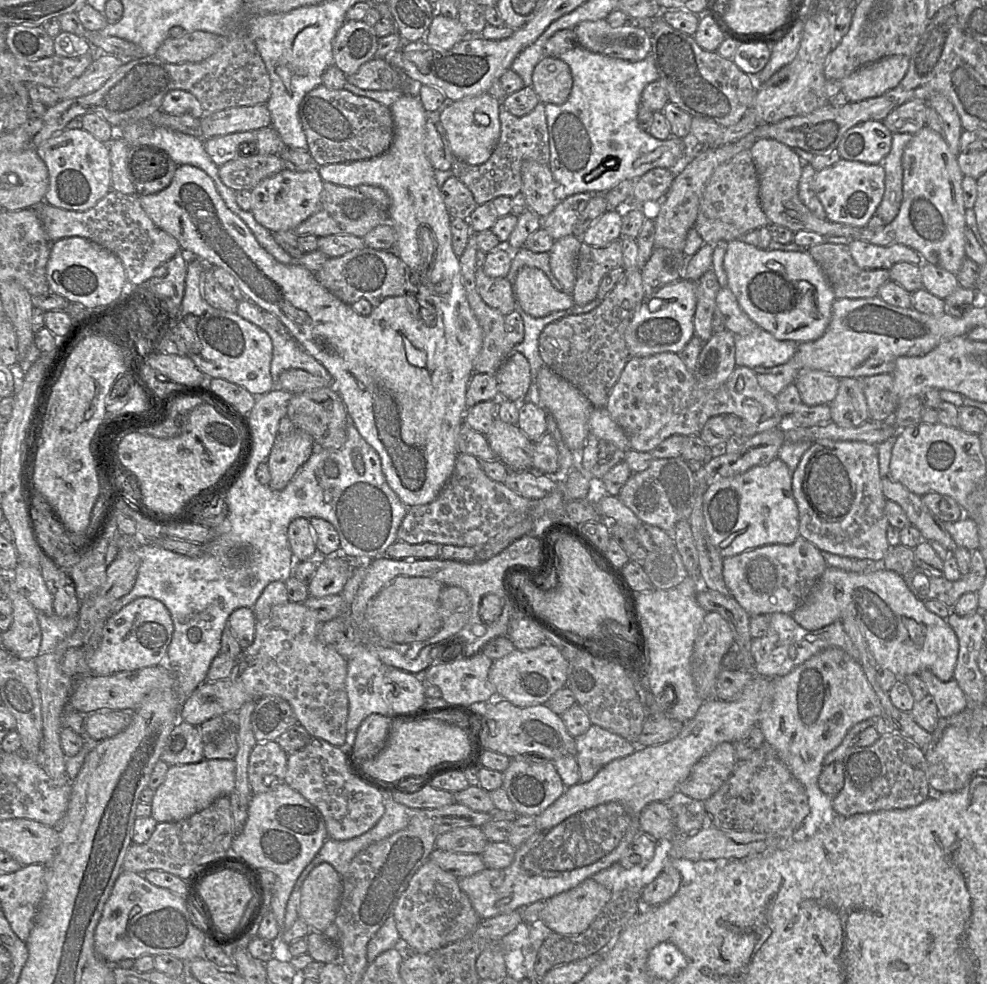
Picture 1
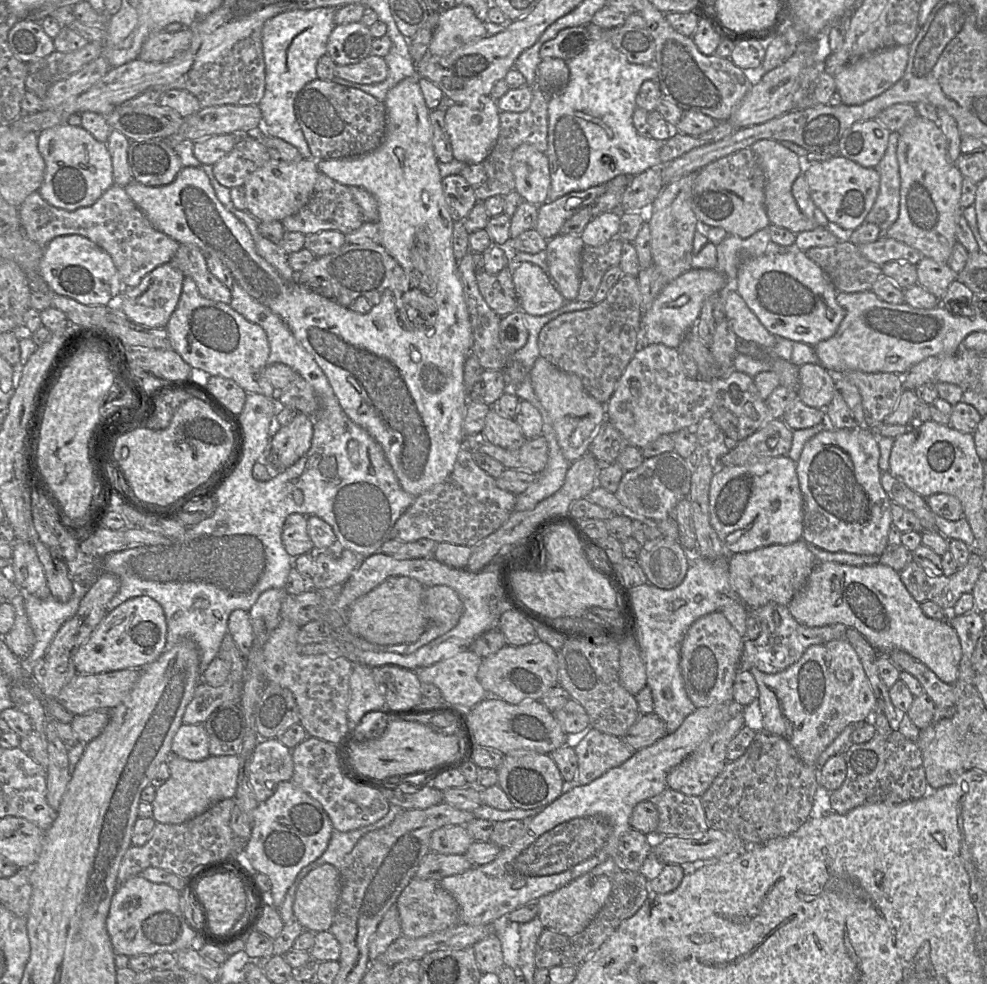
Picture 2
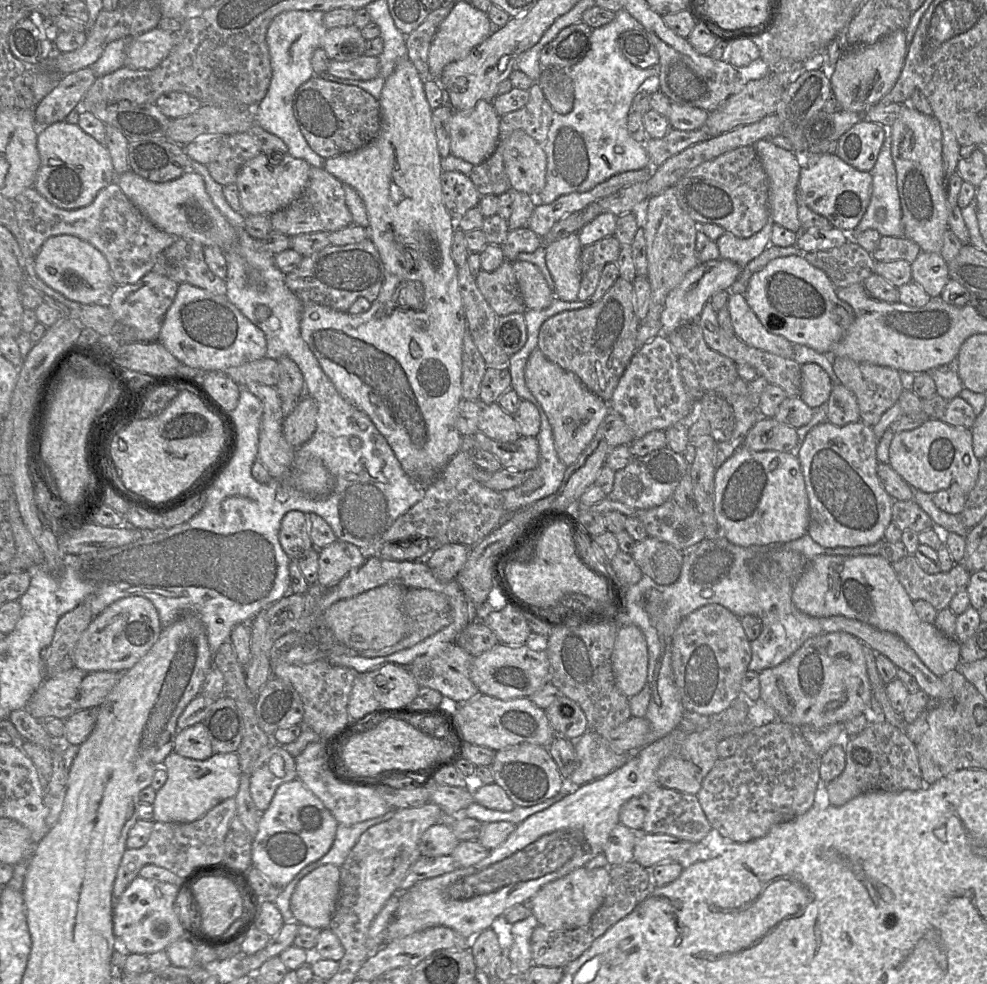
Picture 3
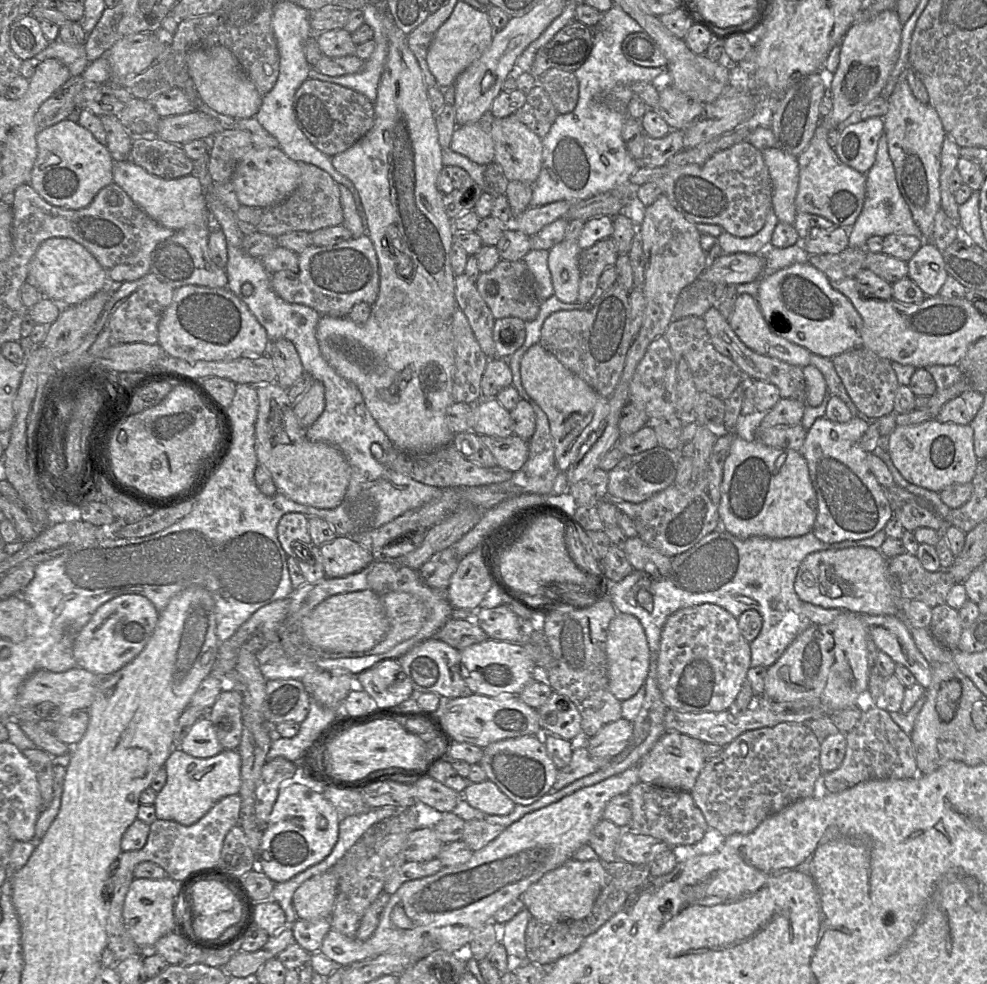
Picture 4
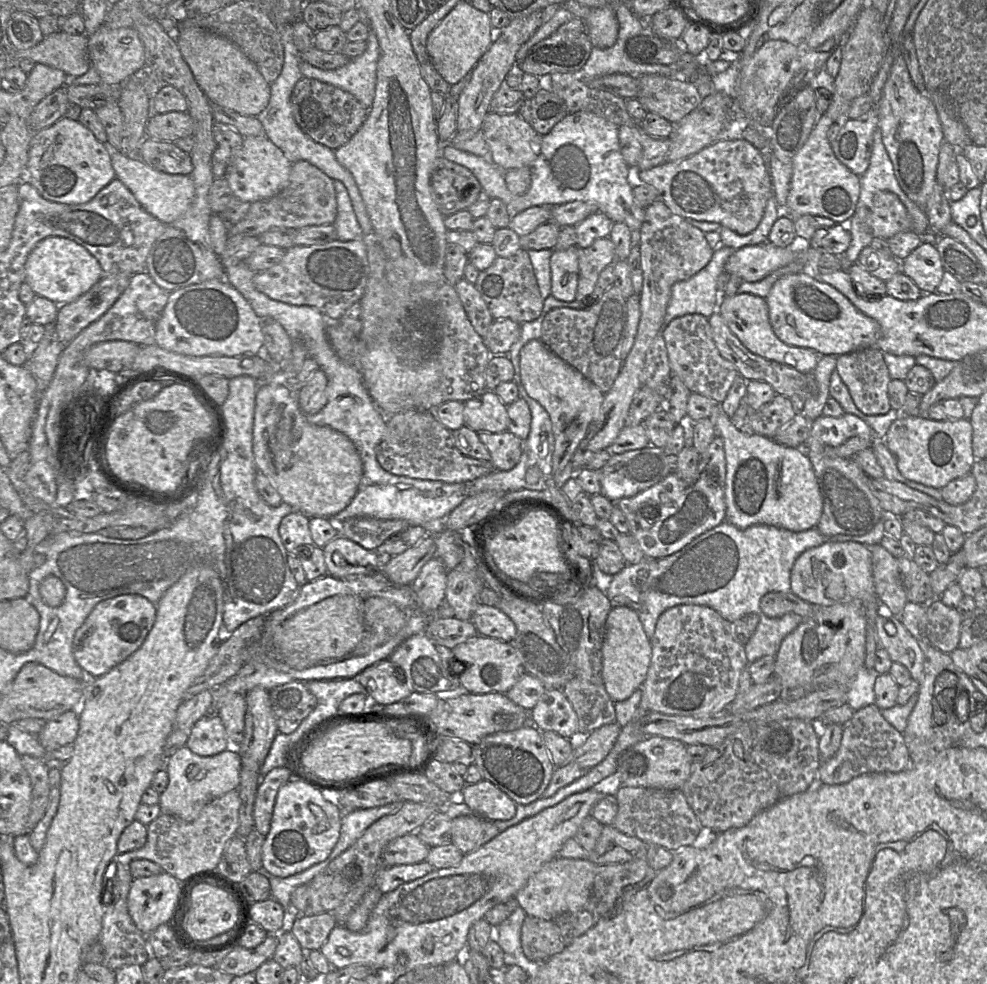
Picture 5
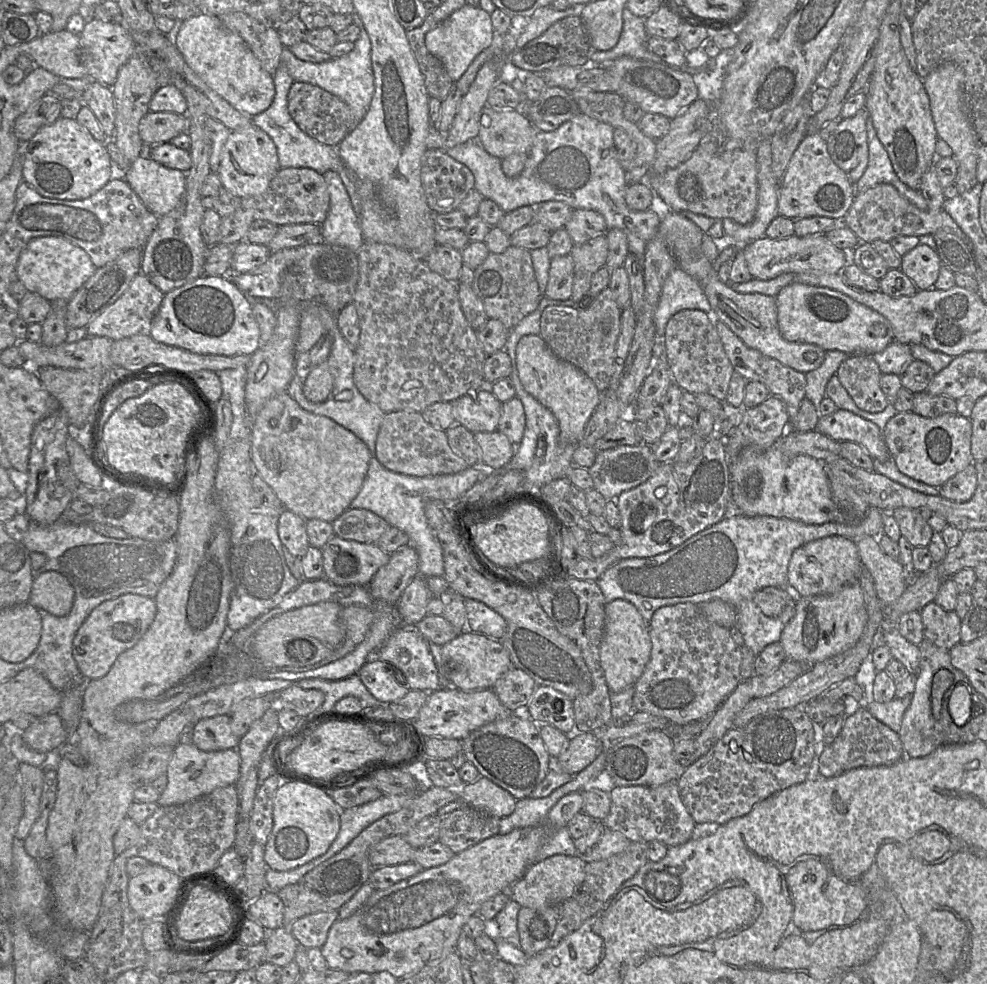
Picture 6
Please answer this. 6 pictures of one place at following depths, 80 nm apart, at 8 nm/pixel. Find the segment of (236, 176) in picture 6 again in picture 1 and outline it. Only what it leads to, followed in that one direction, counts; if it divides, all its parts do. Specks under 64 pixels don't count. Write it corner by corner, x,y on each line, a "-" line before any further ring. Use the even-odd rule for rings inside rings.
318,167
305,172
294,172
285,168
279,173
263,179
251,190
251,212
255,220
271,233
293,231
319,209
323,183

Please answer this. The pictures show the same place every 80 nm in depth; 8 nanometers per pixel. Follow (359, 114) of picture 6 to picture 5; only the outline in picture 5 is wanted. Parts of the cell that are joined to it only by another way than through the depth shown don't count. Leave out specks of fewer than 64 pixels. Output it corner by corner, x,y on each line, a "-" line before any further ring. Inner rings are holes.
359,10
360,22
369,27
366,51
334,70
322,70
305,61
299,68
305,78
316,79
351,93
364,107
370,109
375,97
377,64
380,55
379,43
366,13

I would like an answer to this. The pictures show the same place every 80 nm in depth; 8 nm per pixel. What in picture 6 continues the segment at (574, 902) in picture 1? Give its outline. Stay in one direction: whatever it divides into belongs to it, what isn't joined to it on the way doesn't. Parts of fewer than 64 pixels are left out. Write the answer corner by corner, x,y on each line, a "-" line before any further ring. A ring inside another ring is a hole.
553,855
534,863
524,875
512,885
512,900
521,907
540,909
555,905
570,898
585,878
586,862
577,856

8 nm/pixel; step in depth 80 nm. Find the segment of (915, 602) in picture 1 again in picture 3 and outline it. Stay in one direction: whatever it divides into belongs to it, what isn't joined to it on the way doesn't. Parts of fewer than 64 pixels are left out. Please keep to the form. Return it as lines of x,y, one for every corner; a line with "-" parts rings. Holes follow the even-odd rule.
819,555
809,560
794,582
792,602
811,617
844,616
900,636
938,677
958,669
961,663
961,643
918,617
892,564
881,555

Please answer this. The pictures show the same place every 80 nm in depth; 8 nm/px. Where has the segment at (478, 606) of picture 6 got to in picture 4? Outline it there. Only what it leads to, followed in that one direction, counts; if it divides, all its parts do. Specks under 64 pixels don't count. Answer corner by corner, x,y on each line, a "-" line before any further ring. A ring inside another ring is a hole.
507,606
495,608
479,607
473,613
473,621
488,635
489,639
520,642
521,619

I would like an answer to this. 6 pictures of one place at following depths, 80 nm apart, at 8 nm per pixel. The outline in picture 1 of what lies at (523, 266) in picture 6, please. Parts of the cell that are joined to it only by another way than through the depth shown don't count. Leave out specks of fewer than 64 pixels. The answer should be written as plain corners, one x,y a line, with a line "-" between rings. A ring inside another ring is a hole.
483,268
476,269
476,288
482,300
490,307
498,310
504,316
516,310
514,286
507,277
492,278
485,274

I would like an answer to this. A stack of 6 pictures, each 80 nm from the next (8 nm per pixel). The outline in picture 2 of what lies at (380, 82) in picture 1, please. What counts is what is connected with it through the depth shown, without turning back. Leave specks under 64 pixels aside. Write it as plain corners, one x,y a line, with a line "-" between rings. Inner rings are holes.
370,55
356,64
336,65
335,75
359,84
377,84
387,78
388,66
384,58

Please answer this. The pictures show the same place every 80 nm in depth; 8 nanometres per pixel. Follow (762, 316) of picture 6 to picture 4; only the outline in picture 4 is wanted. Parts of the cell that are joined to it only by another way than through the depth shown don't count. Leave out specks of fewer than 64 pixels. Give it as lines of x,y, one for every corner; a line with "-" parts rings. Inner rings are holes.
739,294
729,325
738,338
754,352
804,368
810,365
811,352
772,333
755,297

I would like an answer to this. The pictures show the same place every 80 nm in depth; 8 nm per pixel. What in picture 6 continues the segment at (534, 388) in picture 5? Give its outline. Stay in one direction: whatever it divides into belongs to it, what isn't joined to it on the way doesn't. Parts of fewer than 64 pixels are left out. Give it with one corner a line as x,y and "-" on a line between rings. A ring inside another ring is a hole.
526,335
519,340
516,363
524,389
556,417
560,447
578,445
589,418
601,401
601,392
594,382
576,366
556,357
540,335

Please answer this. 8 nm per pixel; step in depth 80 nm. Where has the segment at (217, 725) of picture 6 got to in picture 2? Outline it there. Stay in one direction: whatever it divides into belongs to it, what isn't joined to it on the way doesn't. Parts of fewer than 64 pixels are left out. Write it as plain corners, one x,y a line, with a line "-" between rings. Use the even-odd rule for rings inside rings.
182,724
173,738
171,753
190,761
208,758
209,740
204,725

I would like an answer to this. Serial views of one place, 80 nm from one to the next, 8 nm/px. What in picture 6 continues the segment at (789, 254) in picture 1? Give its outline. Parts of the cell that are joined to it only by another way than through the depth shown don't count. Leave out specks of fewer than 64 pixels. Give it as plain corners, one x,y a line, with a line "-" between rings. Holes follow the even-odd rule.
791,283
775,299
779,331
789,342
814,344
824,351
838,350
848,355
873,355
894,342
891,324
884,316
839,291

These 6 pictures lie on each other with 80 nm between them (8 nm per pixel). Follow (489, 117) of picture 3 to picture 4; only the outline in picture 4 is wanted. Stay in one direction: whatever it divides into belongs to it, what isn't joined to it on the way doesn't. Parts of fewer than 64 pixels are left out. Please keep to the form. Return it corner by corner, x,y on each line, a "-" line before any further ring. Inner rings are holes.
489,110
477,122
457,126
452,135
451,150
480,165
492,163
495,155
491,136
493,120

